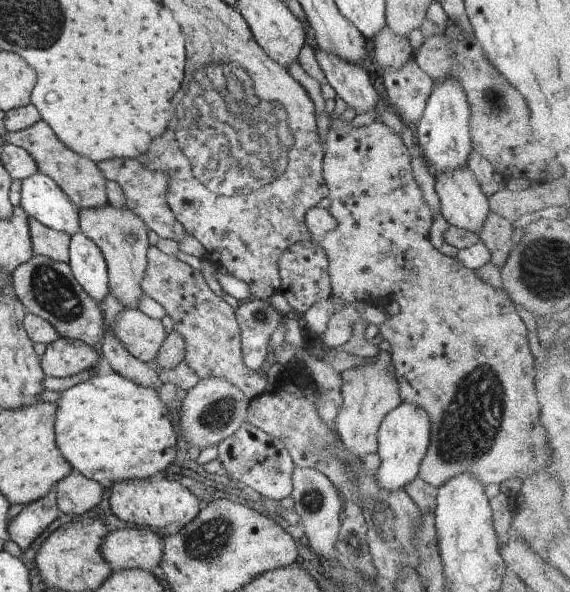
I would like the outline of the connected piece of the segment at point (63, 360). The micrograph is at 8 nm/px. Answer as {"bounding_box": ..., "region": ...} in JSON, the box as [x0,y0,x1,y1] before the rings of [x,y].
{"bounding_box":[40,337,99,377],"region":[[[60,337],[48,345],[40,357],[41,368],[46,377],[72,377],[90,370],[99,357],[99,348],[87,346],[77,339]]]}

